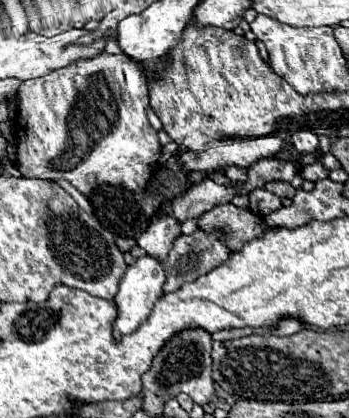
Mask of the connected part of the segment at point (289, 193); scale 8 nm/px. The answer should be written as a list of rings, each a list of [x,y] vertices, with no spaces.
[[[266,182],[264,188],[272,194],[278,194],[280,198],[292,198],[296,194],[296,190],[288,182]]]

